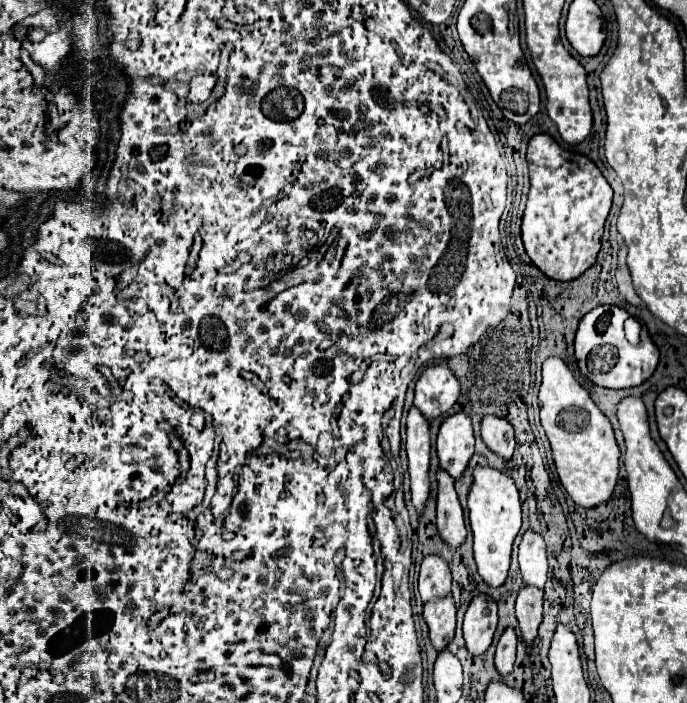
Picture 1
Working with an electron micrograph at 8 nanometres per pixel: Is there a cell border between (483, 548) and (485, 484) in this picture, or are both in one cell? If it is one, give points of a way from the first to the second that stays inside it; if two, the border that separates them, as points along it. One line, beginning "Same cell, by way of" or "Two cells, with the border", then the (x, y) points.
Same cell, by way of (490, 514)

